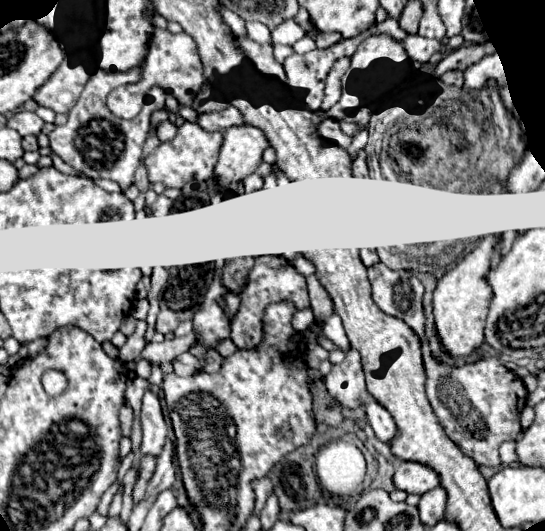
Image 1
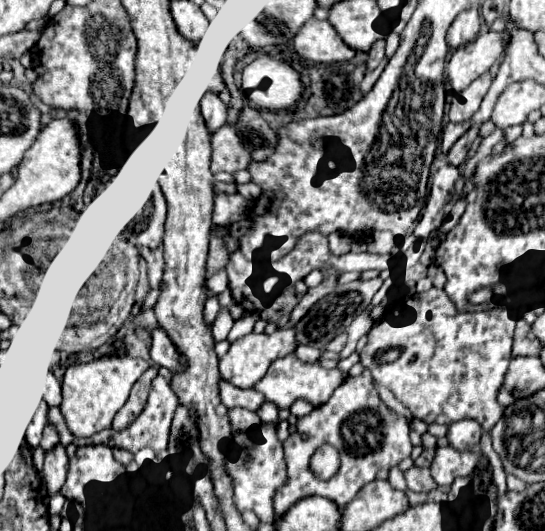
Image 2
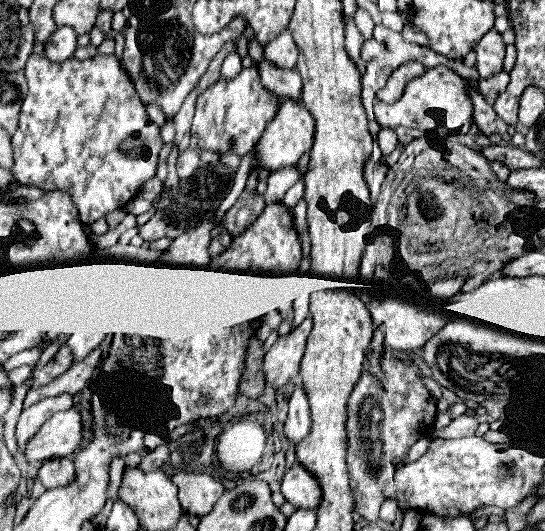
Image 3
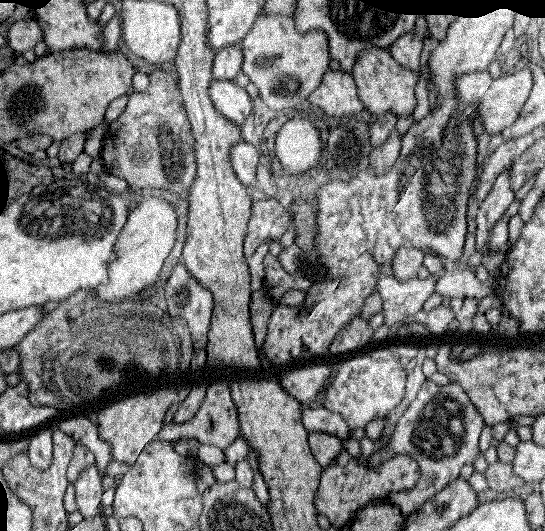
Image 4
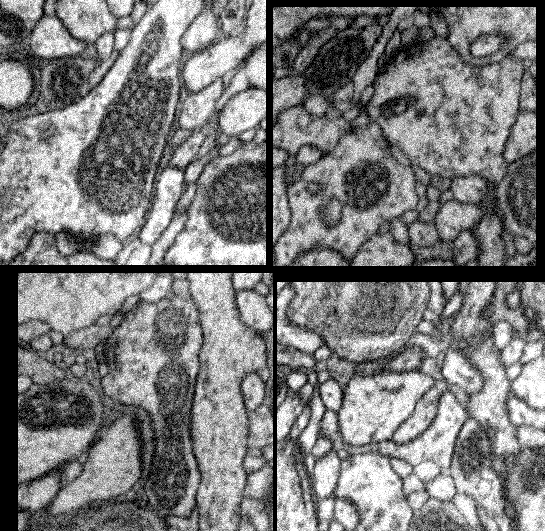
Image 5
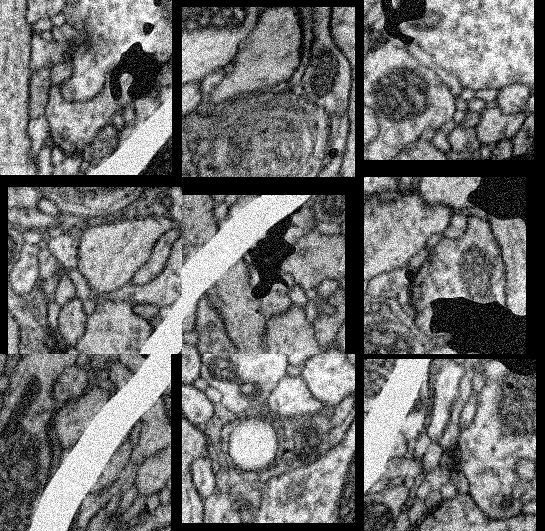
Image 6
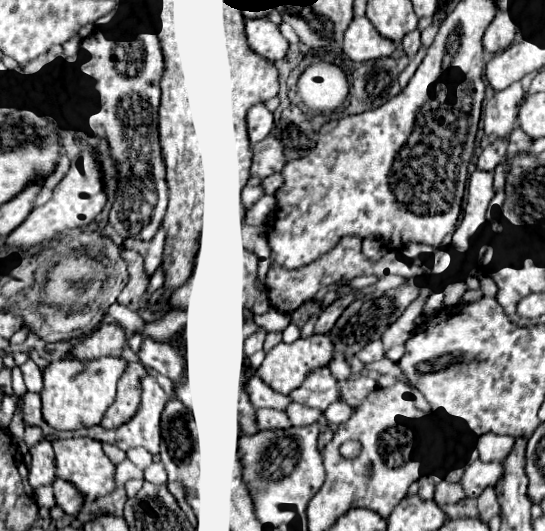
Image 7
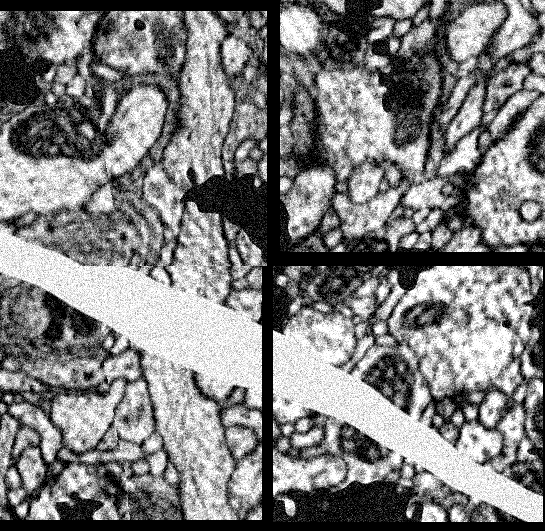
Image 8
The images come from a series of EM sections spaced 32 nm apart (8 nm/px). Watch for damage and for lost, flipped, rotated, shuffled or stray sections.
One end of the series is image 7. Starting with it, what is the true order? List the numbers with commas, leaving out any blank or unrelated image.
7, 5, 2, 6, 1, 3, 4, 8

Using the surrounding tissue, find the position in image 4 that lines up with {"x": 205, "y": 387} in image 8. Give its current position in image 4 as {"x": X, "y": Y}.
{"x": 287, "y": 388}

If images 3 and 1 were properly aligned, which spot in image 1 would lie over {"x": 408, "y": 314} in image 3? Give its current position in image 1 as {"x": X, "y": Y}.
{"x": 455, "y": 325}

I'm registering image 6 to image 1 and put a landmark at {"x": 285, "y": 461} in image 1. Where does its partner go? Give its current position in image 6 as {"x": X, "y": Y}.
{"x": 305, "y": 462}

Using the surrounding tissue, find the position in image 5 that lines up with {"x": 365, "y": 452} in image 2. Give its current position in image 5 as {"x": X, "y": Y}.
{"x": 370, "y": 204}

